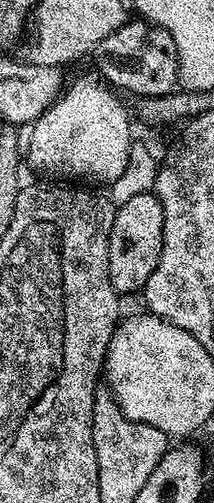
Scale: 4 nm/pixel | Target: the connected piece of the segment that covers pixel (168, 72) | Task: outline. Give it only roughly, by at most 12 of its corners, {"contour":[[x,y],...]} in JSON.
{"contour":[[140,17],[94,52],[95,70],[135,97],[180,82],[174,37]]}

